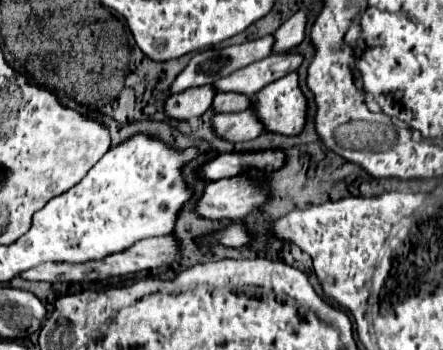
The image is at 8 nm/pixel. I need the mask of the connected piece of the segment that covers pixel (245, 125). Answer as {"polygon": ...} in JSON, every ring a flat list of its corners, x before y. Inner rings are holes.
{"polygon":[[253,106,245,112,217,114,213,118,213,126,221,138,227,138,231,142,247,142,265,132,265,126,261,126,261,122,257,120]]}

